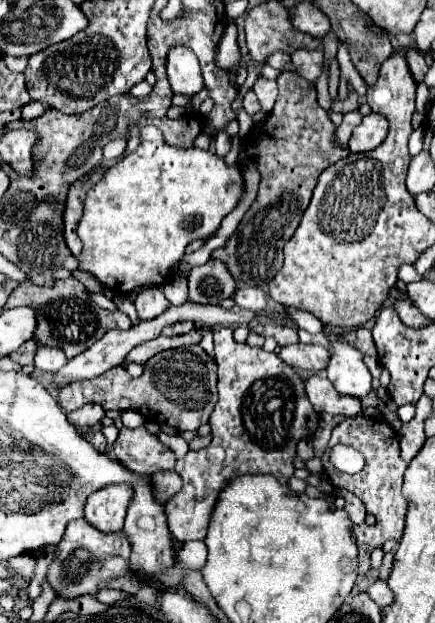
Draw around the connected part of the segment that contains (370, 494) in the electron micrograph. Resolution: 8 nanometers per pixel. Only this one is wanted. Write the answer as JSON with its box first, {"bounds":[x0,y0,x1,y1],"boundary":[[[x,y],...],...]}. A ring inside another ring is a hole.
{"bounds":[322,419,406,575],"boundary":[[[346,419],[340,425],[334,427],[332,431],[332,439],[328,443],[326,453],[322,455],[322,465],[324,465],[324,475],[330,479],[332,485],[348,489],[350,493],[354,493],[358,499],[364,501],[368,513],[372,513],[376,517],[376,523],[368,527],[368,531],[364,531],[364,535],[360,537],[360,545],[358,545],[358,559],[360,559],[360,567],[358,567],[358,575],[364,575],[370,569],[370,555],[374,549],[382,547],[386,541],[398,541],[402,537],[404,531],[404,521],[406,521],[406,501],[400,493],[402,489],[402,477],[406,471],[406,463],[400,457],[400,445],[398,445],[398,435],[396,431],[382,419]],[[334,445],[350,445],[354,449],[358,449],[364,459],[366,459],[366,467],[356,473],[356,475],[348,475],[338,471],[332,463],[330,463],[330,451]]]}

